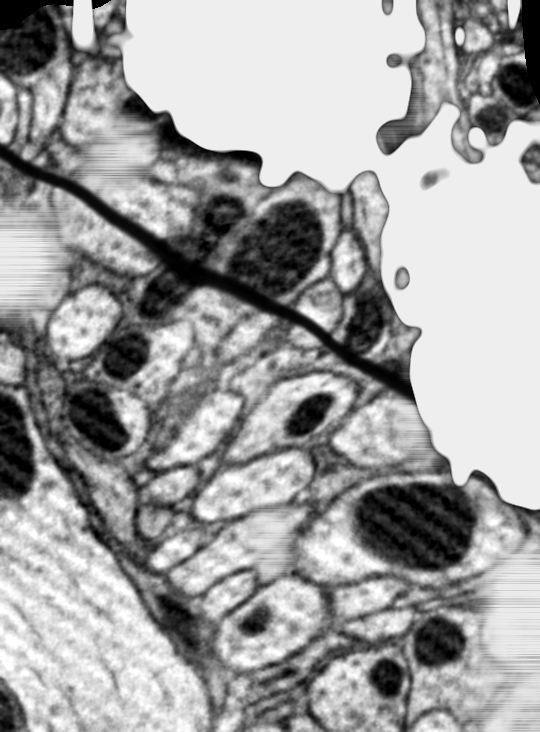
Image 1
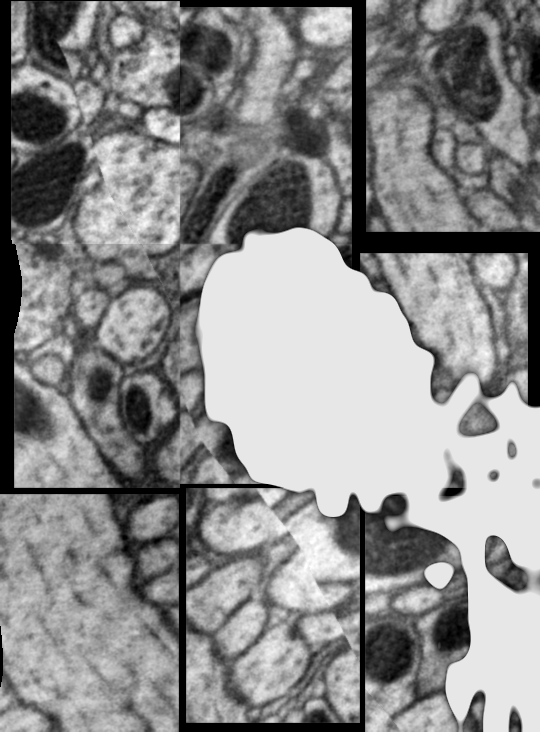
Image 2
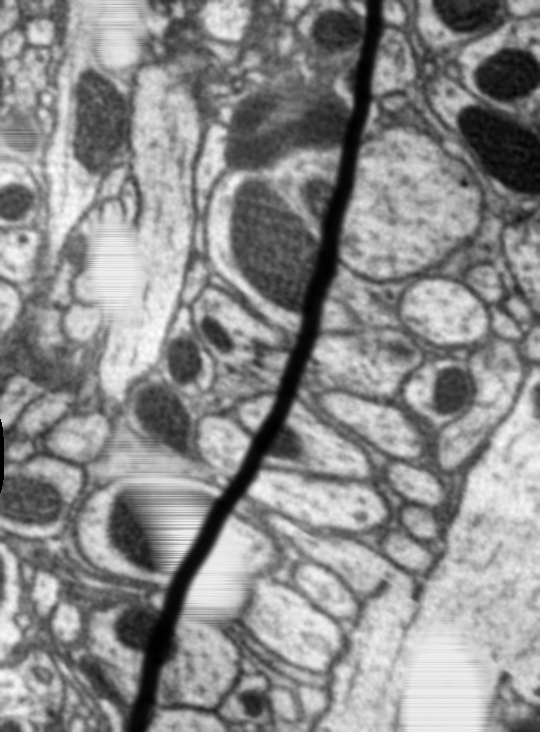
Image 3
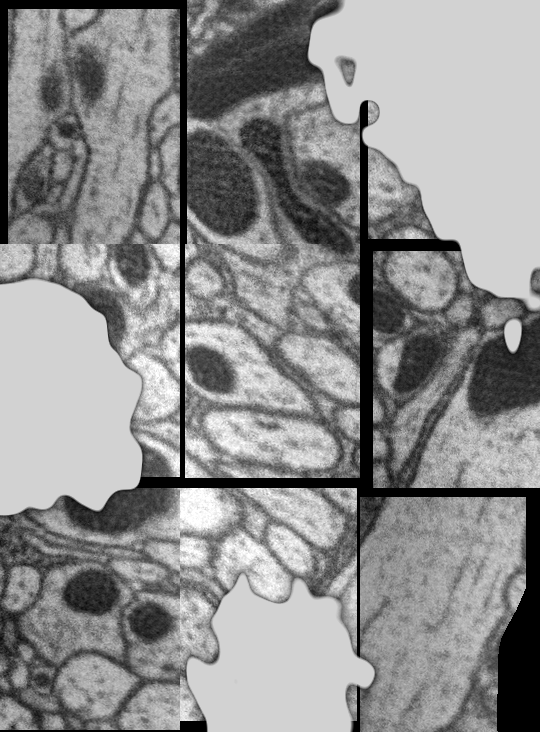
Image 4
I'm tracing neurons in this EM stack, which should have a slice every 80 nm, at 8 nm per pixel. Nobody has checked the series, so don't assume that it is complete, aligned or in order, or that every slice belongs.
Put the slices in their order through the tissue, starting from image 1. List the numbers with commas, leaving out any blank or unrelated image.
1, 4, 3, 2

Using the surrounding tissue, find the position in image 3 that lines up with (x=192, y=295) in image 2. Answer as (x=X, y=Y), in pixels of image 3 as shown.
(x=330, y=328)

